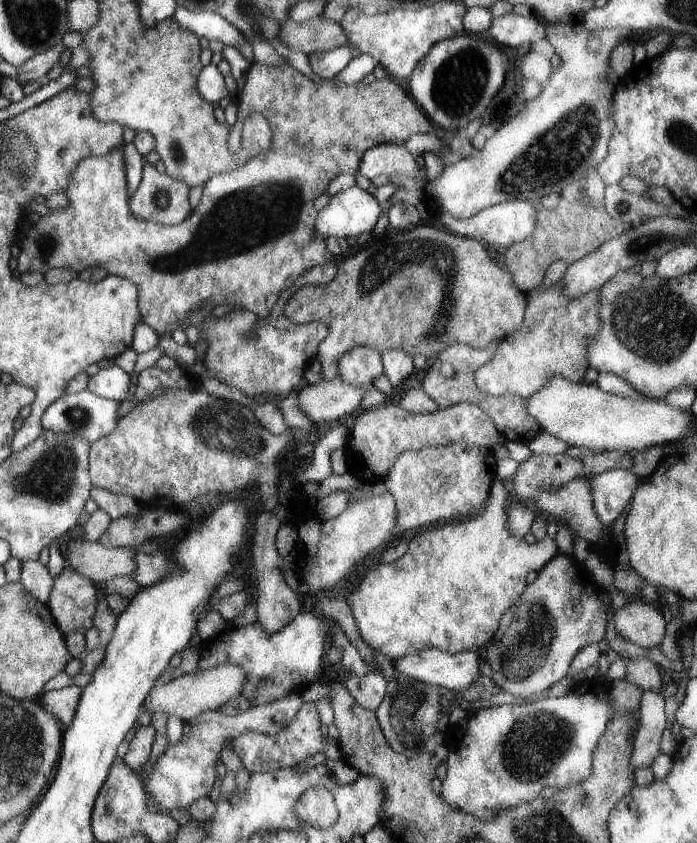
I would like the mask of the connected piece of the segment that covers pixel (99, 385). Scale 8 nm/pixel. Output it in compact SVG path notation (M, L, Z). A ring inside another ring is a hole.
M118 365L100 369L89 378L87 389L99 397L121 403L130 392L130 373L125 372Z

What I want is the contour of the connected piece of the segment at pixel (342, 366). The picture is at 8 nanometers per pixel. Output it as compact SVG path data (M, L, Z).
M354 347L337 362L338 376L353 387L368 392L374 380L384 374L381 353L370 347Z

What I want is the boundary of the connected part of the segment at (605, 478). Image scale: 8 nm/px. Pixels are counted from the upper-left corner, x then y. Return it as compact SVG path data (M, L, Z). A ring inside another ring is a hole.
M626 469L604 471L589 481L594 510L606 527L614 525L642 482Z

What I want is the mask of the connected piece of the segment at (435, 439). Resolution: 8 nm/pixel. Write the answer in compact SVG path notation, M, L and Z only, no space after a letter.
M462 401L433 413L413 413L396 404L376 406L360 411L349 431L346 444L348 470L363 482L383 480L391 471L397 457L406 451L420 451L426 447L446 448L451 442L462 442L478 448L492 449L495 444L505 446L508 440L499 432L492 419L476 404Z

